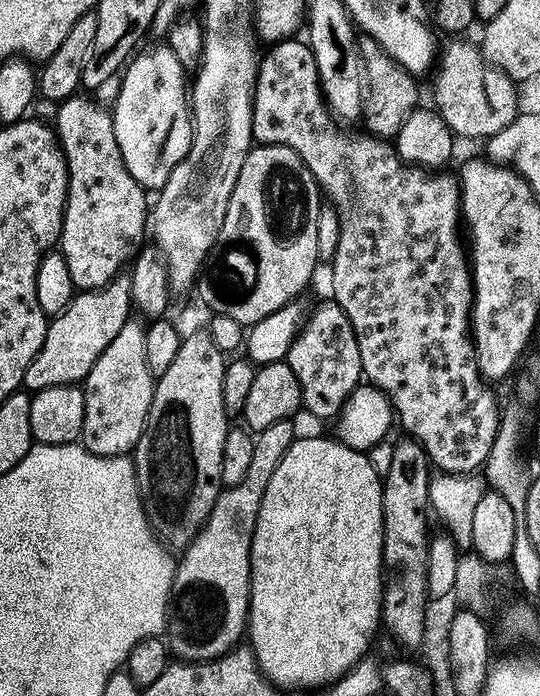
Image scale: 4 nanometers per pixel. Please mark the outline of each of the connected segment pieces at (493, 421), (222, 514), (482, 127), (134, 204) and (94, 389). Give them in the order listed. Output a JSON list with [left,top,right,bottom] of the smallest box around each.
[[252,38,502,475],[166,419,298,662],[432,38,518,137],[54,94,150,290],[80,318,154,456]]

